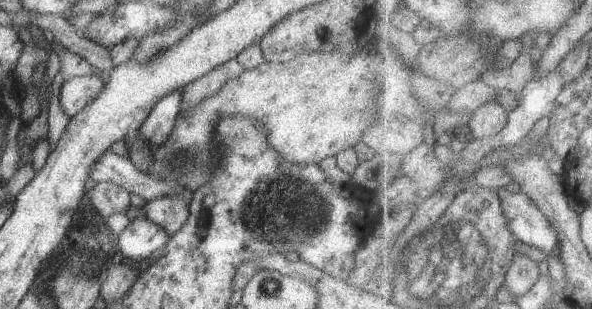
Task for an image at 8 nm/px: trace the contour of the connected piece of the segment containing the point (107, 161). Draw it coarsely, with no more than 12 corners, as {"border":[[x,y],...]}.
{"border":[[110,149],[96,161],[90,177],[112,181],[147,202],[177,189],[154,181],[129,158]]}

